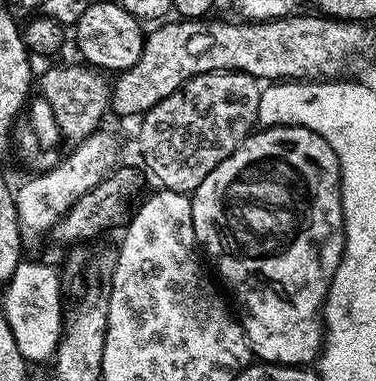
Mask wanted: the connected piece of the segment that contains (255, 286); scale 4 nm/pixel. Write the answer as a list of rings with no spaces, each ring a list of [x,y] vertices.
[[[270,125],[267,131],[255,130],[246,136],[246,140],[192,192],[192,225],[197,246],[214,258],[214,267],[218,275],[234,290],[238,303],[242,306],[240,322],[250,342],[250,350],[263,363],[284,363],[287,365],[310,365],[319,358],[324,338],[324,324],[320,314],[328,289],[332,285],[332,277],[342,260],[346,238],[344,237],[344,213],[342,212],[342,178],[336,153],[332,153],[332,145],[324,141],[316,133],[297,125]]]

